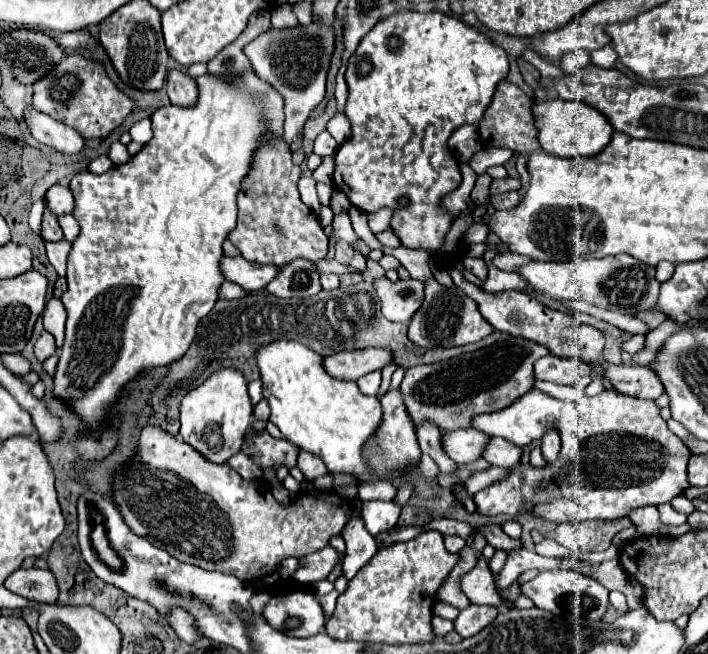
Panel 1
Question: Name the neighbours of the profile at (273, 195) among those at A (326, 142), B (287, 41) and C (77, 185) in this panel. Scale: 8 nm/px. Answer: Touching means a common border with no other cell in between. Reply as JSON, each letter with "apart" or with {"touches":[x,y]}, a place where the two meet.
{"A":"apart","B":{"touches":[287,144]},"C":{"touches":[246,179]}}

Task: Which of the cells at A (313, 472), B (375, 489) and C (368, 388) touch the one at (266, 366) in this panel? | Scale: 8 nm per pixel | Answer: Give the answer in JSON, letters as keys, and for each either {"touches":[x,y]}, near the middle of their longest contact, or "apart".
{"A":{"touches":[317,457]},"B":{"touches":[372,482]},"C":{"touches":[362,392]}}

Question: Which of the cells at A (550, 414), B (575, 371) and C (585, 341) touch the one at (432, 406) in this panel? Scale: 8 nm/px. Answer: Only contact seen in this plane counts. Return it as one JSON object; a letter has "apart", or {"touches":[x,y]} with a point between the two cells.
{"A":{"touches":[501,409]},"B":{"touches":[535,362]},"C":{"touches":[532,341]}}

